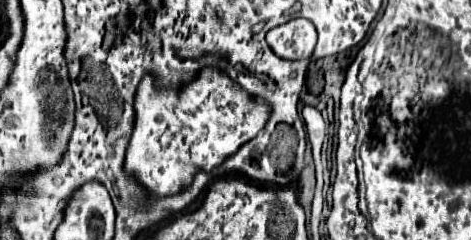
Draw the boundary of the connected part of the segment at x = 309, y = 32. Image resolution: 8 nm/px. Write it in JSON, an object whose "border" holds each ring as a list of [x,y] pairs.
{"border":[[[294,18],[266,34],[268,46],[284,60],[306,60],[314,54],[316,28],[306,18]]]}

